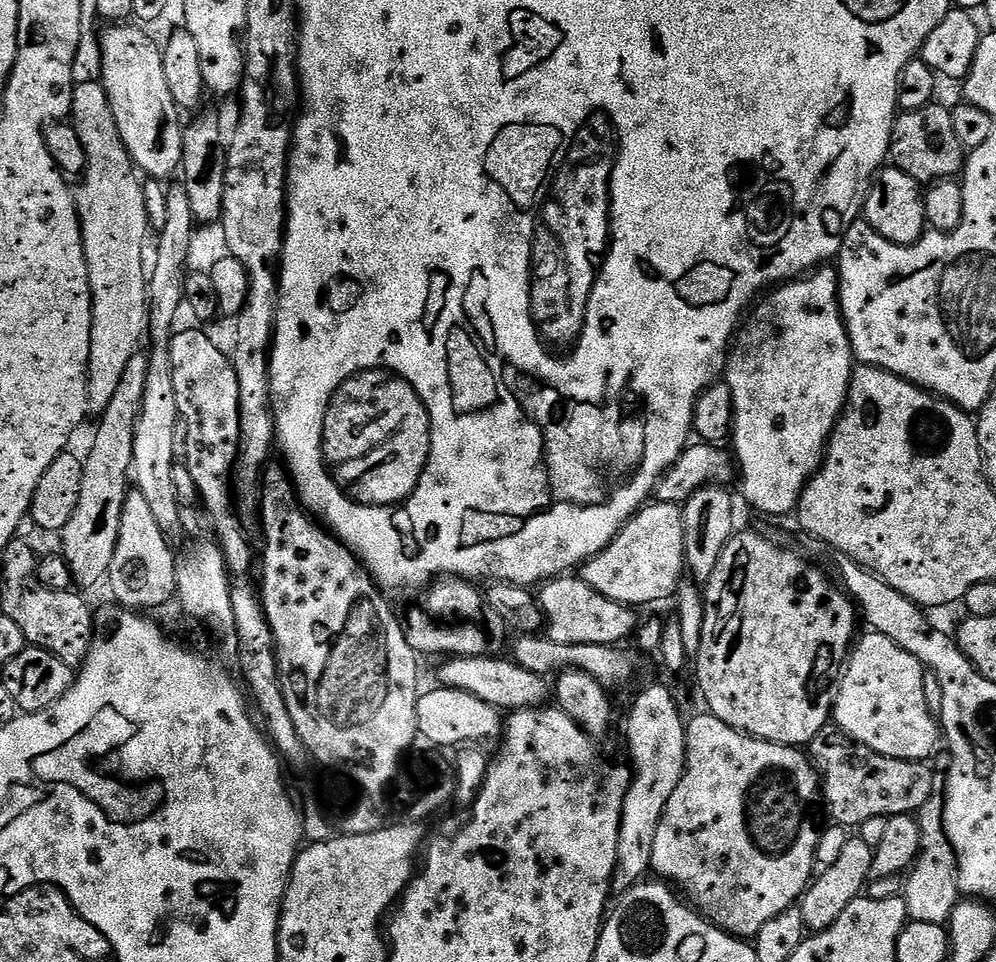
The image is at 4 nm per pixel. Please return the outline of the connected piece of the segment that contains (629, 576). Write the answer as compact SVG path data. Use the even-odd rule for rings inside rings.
M649 502L626 521L620 533L597 556L582 565L582 578L598 594L619 604L656 604L675 597L686 572L684 509L678 504Z

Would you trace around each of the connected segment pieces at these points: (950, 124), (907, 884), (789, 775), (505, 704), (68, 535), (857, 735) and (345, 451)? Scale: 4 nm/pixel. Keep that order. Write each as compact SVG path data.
M933 102L922 110L900 112L896 125L892 127L890 160L921 186L933 184L936 180L950 180L963 173L966 163L966 149L954 134L954 118L947 107Z
M933 794L920 807L920 852L916 855L916 863L912 865L902 884L902 895L906 902L909 921L934 920L947 922L952 919L952 912L962 899L956 855L946 838L944 829L944 802L939 795Z
M703 715L687 721L688 753L684 763L682 782L678 782L678 790L674 790L674 794L670 794L670 802L666 802L662 822L658 822L658 834L654 834L651 871L661 881L671 882L675 885L686 897L687 903L716 928L720 928L723 932L729 932L731 936L755 938L766 922L770 922L778 914L793 907L814 879L814 850L818 848L818 838L822 828L822 823L820 824L820 812L822 816L820 773L816 771L816 765L812 763L811 759L805 753L804 756L800 753L803 751L799 747L759 740L753 736L747 736L745 732L739 732L726 726L726 722L722 722L714 715Z
M454 656L445 659L441 664L444 665L437 670L436 676L443 687L457 688L466 694L474 694L474 698L486 702L494 709L538 708L549 703L549 681L538 674L530 674L530 670L522 670L522 666L518 666L511 658Z
M147 355L132 356L122 374L118 390L114 390L114 398L110 398L106 410L99 413L96 437L88 448L88 456L83 457L82 490L78 494L78 504L74 506L74 514L70 514L70 522L66 522L64 531L58 536L61 546L65 548L63 551L66 553L73 581L84 588L92 588L99 580L101 583L107 577L108 567L114 557L123 502L130 491L134 426L140 413L147 369Z
M865 633L853 643L835 689L831 715L835 727L883 756L931 761L936 740L938 744L938 722L922 690L924 665L882 633Z
M371 368L350 376L338 386L324 415L324 462L352 500L373 508L396 506L407 500L426 470L431 449L430 414L410 382L383 368Z

